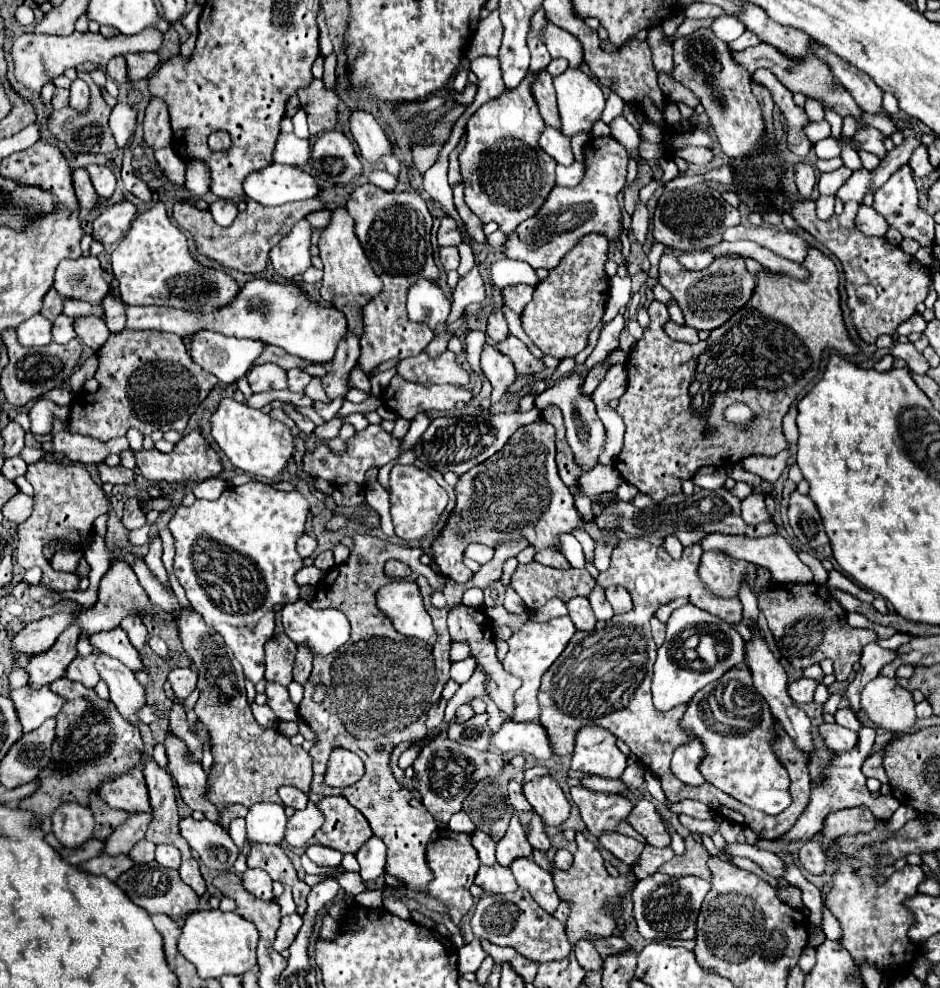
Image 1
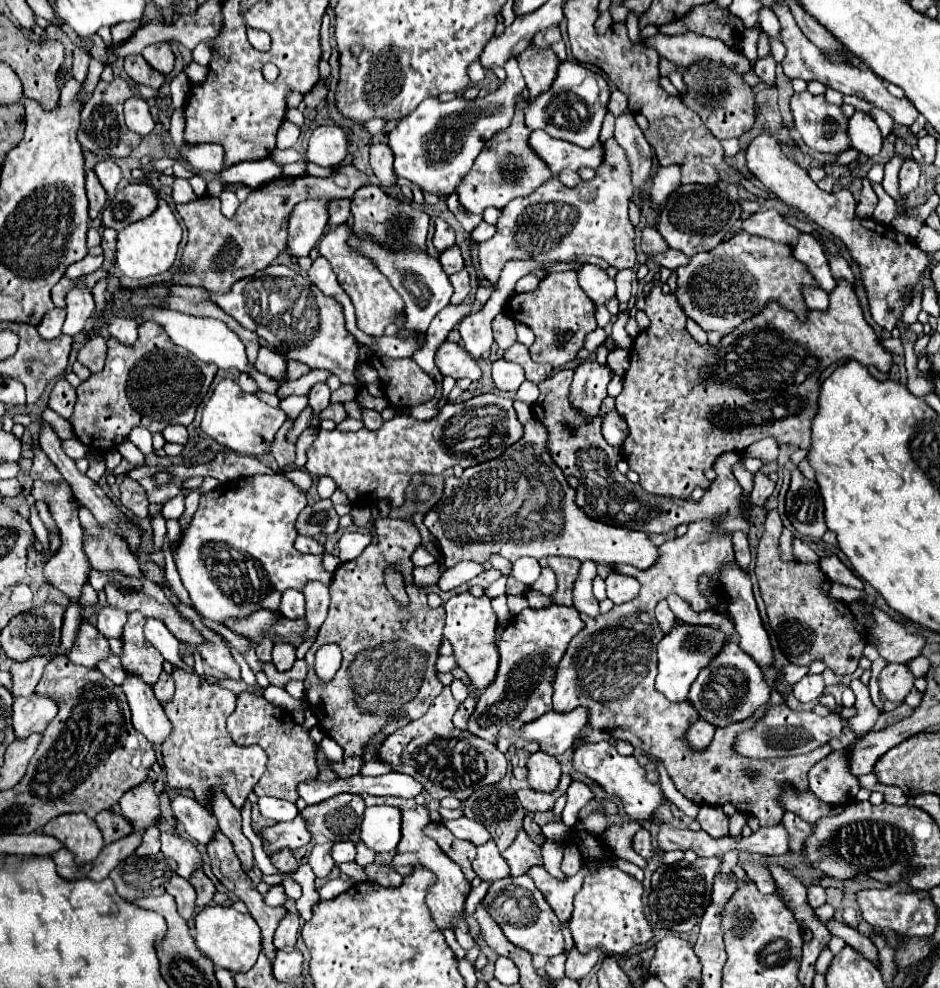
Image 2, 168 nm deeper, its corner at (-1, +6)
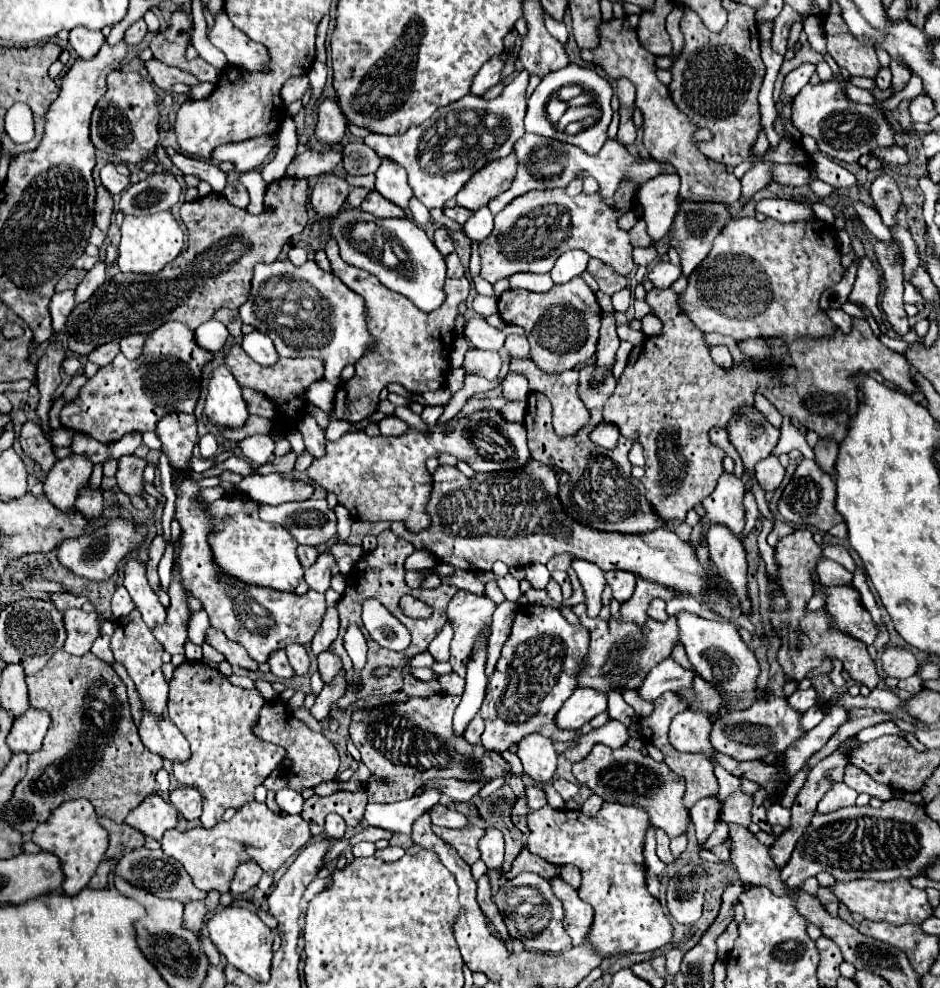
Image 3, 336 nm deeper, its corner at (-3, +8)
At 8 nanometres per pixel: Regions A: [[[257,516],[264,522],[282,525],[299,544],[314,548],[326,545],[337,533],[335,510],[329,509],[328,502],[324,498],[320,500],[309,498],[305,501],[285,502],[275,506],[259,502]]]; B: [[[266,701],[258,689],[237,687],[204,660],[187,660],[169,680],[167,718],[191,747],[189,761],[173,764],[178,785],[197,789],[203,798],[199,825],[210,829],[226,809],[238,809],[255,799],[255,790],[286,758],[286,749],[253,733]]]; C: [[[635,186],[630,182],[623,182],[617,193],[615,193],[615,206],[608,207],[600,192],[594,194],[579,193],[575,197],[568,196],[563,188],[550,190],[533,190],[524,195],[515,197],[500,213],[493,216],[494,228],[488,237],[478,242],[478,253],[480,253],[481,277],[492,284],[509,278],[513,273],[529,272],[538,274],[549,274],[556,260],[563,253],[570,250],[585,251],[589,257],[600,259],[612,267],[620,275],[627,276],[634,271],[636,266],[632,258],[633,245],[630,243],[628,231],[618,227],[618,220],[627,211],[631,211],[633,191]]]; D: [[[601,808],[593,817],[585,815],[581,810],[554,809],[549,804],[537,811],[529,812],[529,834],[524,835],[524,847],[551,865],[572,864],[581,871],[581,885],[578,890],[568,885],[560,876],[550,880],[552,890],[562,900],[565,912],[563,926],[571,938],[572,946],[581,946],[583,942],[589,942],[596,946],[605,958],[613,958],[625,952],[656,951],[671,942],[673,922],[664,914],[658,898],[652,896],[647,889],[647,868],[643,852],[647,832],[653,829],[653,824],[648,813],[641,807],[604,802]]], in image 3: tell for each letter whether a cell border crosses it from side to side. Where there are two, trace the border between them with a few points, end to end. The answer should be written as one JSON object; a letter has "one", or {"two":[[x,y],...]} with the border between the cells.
{"A":"one","B":"one","C":"one","D":{"two":[[577,890],[578,895],[594,911],[594,920],[588,931],[587,941]]}}

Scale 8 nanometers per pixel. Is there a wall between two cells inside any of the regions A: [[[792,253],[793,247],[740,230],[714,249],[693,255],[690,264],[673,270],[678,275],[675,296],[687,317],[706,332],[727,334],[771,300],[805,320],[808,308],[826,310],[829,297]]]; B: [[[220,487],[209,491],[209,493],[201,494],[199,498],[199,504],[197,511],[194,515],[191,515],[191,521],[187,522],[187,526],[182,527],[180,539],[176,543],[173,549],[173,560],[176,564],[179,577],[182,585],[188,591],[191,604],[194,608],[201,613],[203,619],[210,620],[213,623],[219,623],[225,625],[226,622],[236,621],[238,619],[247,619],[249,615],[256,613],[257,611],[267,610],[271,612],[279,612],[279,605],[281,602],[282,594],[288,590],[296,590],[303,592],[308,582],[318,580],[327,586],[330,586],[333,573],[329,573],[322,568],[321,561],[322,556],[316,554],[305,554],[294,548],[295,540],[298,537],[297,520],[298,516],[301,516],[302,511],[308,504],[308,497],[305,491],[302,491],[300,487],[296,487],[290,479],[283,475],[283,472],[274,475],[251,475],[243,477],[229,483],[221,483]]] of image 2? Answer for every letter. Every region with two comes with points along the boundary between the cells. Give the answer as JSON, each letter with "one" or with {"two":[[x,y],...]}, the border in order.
{"A":{"two":[[816,286],[804,285],[800,289],[803,301],[809,307]]},"B":"one"}

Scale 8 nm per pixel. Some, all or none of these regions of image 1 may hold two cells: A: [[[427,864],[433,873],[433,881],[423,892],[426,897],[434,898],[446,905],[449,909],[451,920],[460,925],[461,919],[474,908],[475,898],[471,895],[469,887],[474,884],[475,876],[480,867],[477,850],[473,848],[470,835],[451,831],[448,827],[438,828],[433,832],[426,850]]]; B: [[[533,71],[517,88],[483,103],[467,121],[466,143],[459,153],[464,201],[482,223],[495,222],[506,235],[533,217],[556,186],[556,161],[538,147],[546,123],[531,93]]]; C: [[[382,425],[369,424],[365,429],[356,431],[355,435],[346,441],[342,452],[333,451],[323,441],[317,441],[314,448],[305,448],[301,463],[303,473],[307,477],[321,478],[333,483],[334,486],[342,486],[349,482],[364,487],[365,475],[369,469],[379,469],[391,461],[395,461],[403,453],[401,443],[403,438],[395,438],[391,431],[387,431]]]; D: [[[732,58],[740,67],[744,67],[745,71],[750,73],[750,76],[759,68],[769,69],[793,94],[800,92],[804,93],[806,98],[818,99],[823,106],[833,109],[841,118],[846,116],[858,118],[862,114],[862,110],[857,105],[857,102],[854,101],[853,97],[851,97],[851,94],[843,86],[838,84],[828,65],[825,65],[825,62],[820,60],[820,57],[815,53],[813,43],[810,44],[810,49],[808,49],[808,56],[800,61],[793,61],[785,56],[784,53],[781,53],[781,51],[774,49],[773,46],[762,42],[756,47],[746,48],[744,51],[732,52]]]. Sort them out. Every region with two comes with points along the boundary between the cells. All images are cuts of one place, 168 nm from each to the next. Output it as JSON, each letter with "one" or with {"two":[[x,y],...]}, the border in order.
{"A":"one","B":"one","C":"one","D":"one"}

